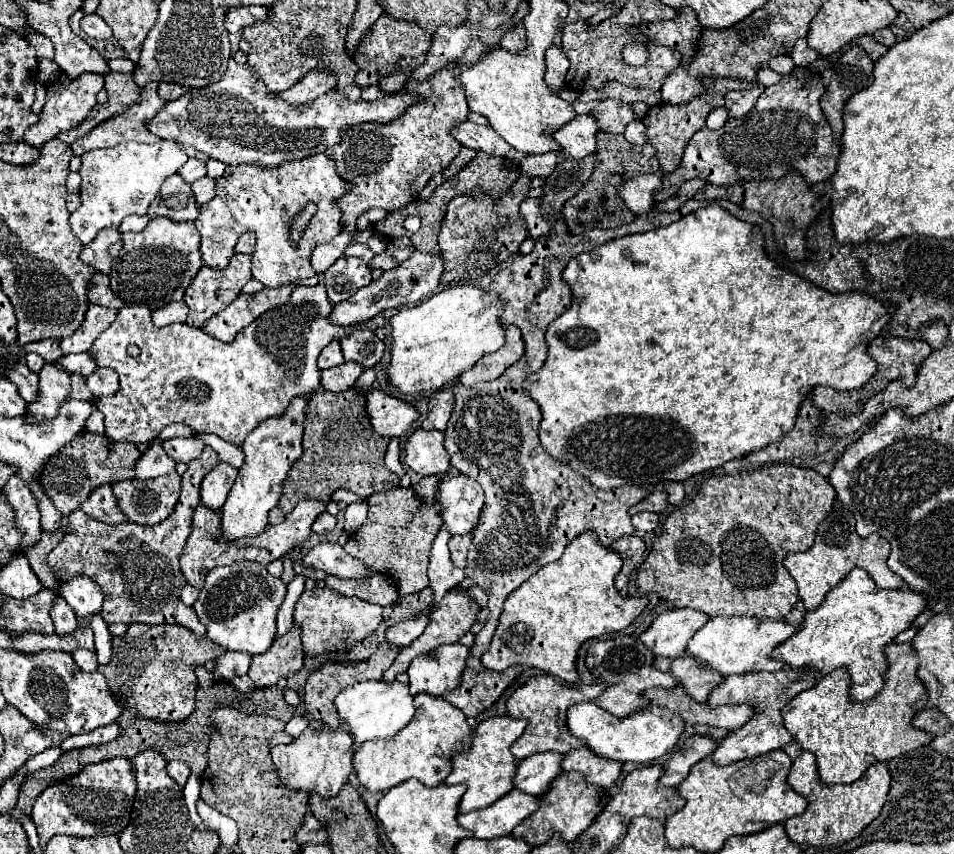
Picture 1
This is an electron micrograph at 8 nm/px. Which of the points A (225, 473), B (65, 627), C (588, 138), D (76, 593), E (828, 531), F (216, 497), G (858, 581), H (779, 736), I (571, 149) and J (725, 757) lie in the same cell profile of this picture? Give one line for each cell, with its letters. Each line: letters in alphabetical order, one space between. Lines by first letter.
A F
B
C I
D
E
G
H J

